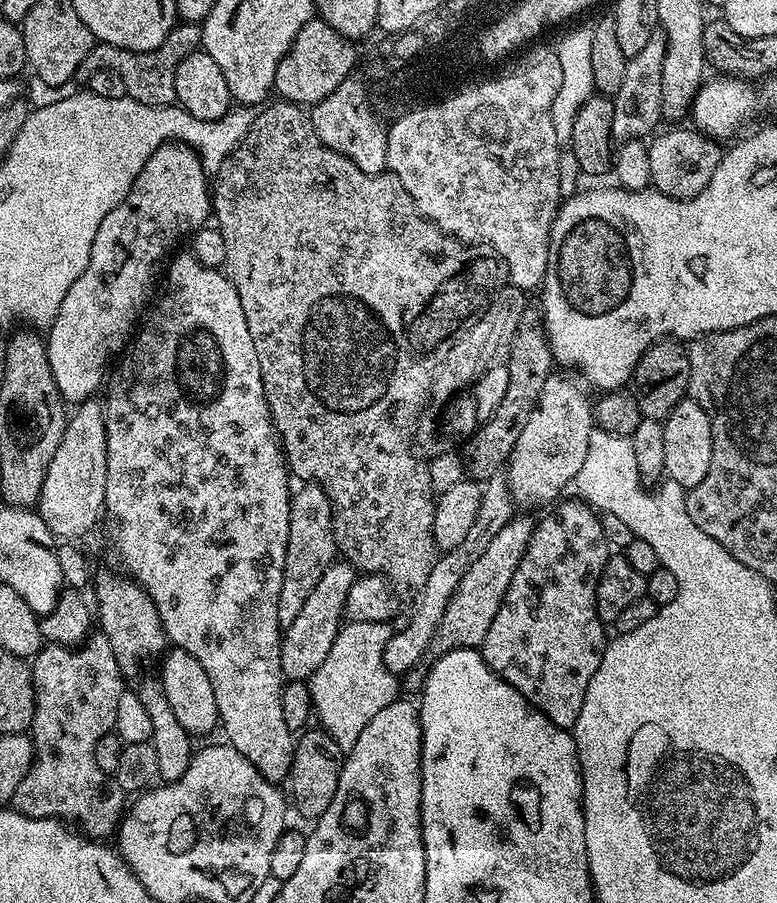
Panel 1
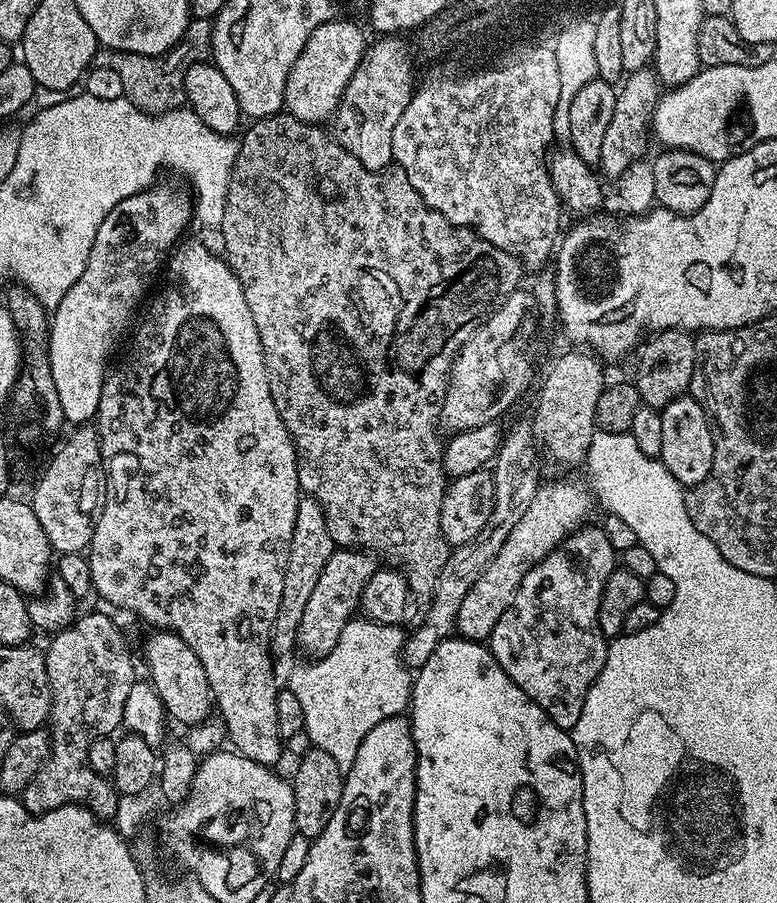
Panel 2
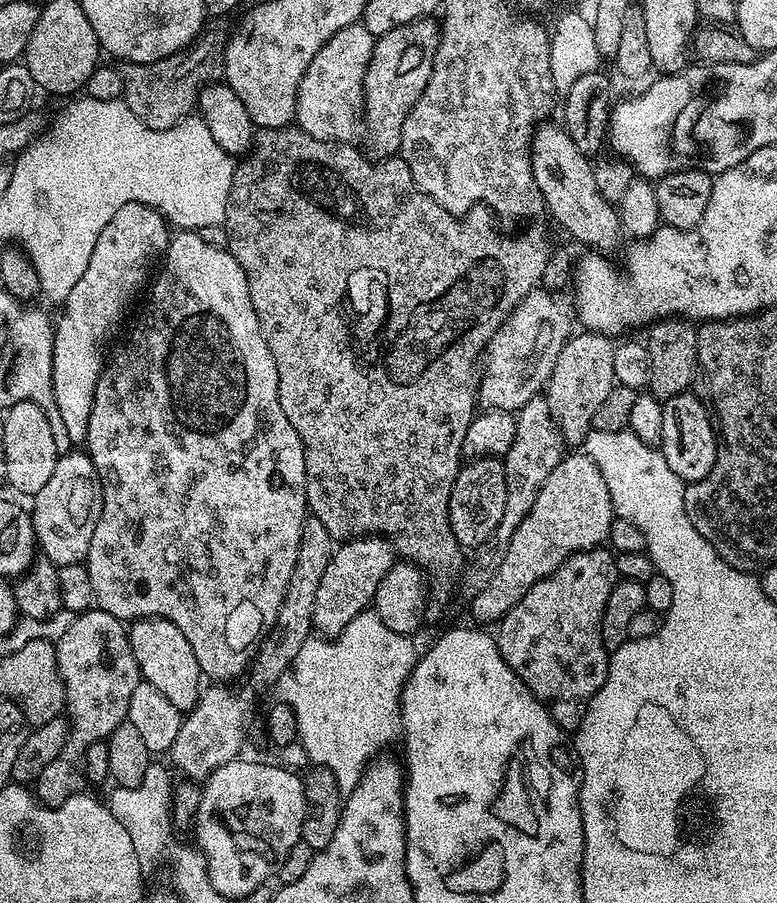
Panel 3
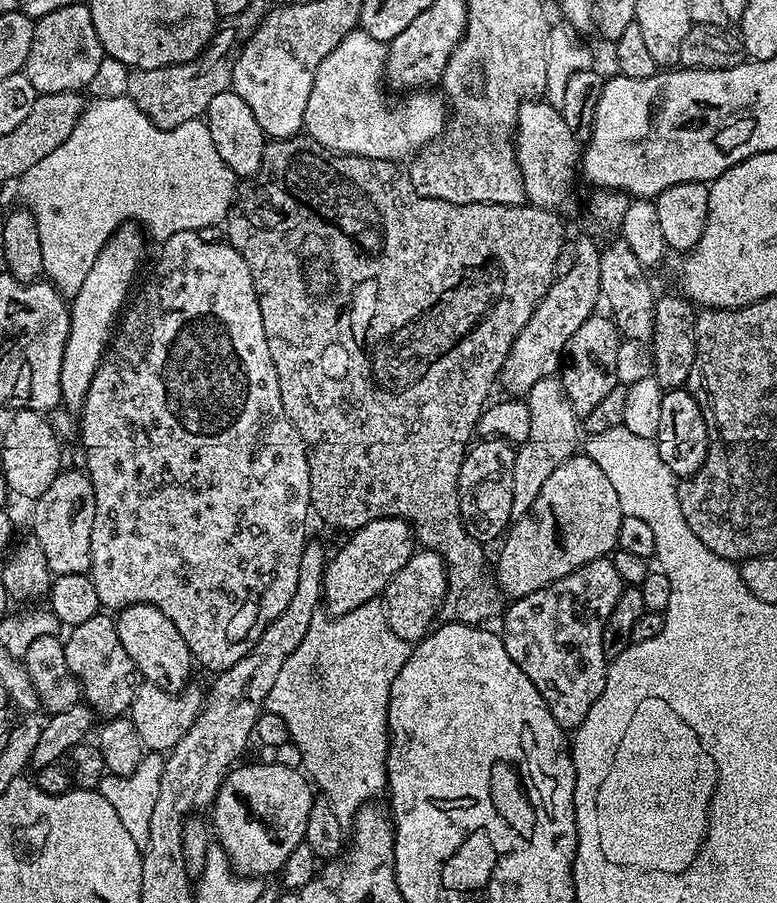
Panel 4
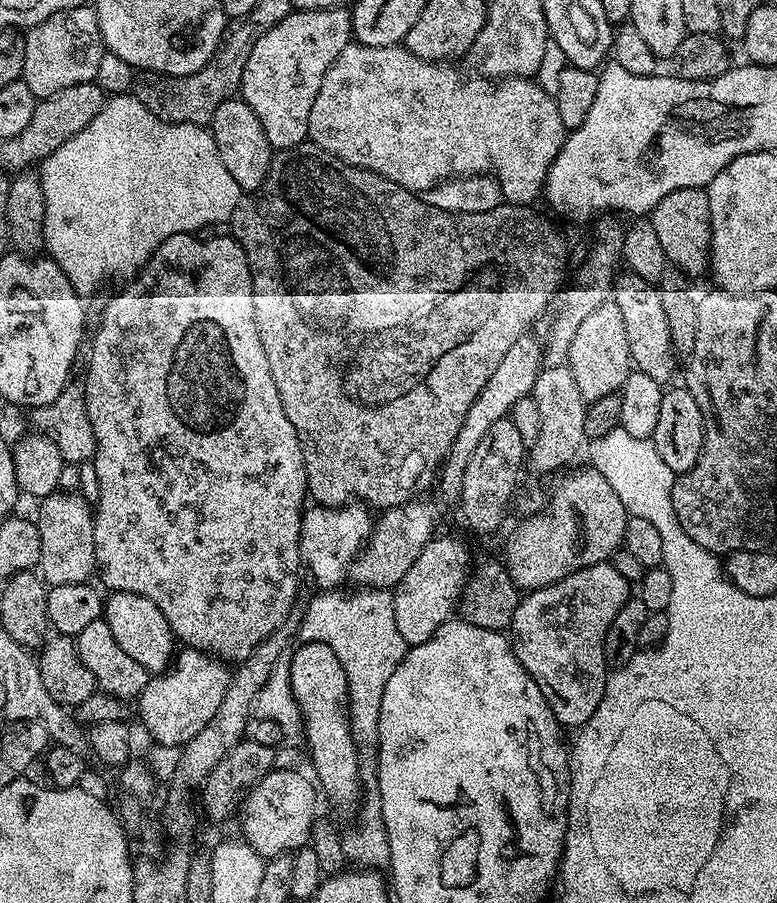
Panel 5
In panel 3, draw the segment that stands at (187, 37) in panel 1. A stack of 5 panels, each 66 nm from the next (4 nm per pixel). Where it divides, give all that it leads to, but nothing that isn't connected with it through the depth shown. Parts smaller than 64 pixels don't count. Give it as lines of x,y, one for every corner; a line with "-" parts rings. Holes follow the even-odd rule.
212,18
206,24
206,37
195,41
182,52
176,52
172,56
162,58
158,62
149,64
129,64
127,62
119,65
120,73
124,79
124,103
130,106
130,110
150,130
170,130
178,122
189,119
197,111
200,90
209,82
216,82
224,75
224,48
228,44
230,35
229,21
224,18

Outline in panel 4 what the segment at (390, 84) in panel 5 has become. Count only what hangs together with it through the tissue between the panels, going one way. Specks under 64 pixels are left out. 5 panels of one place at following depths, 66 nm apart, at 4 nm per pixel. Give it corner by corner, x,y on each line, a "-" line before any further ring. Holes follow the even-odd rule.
358,26
322,58
322,66
314,74
314,86
310,86
310,99
306,101
303,131
308,139
344,156
404,162
445,131
446,100
439,91
409,91
405,95
408,97
392,108
384,85
387,57
387,43
370,38
-
529,100
518,110
514,133
516,161
522,174
527,203
536,208
560,210
572,196
572,183
576,176
578,180
578,141
560,116
559,107
552,102
540,103
544,102

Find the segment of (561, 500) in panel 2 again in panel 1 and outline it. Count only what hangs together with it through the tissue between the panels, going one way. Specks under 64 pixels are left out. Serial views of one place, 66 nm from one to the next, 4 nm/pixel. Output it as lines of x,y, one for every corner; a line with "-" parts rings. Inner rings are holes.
514,516
490,540
490,544
486,546
486,550
479,555
479,558
471,564
470,569
462,576
458,590
451,596
442,616
440,629
437,632
440,652
462,648
477,649
483,644
486,631
490,630
494,615
500,609
505,590
509,588
513,571
517,569
518,562
525,554
525,548
529,544
534,528
535,519
533,517

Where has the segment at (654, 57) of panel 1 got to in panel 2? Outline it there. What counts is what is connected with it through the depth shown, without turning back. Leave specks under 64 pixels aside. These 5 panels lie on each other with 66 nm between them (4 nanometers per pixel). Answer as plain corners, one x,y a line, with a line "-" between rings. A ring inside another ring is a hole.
649,67
629,73
623,84
624,88
621,87
617,91
614,115
602,142
602,158
598,165
601,173
612,180
619,180
630,165
645,157
644,152
648,148
653,111
662,92
662,86
655,71

